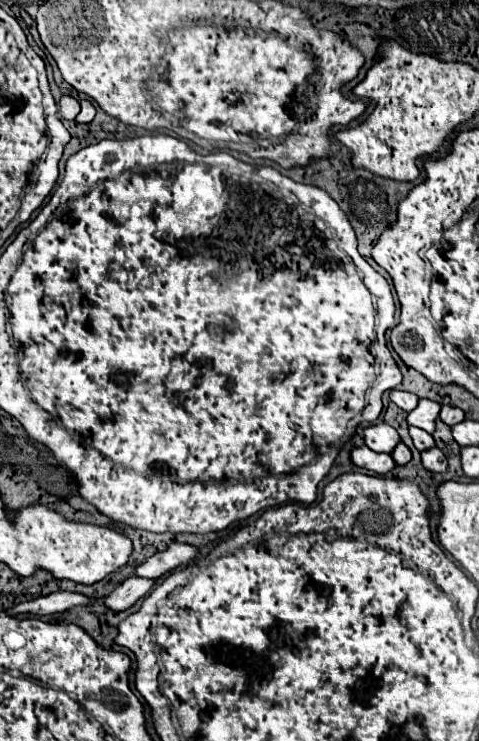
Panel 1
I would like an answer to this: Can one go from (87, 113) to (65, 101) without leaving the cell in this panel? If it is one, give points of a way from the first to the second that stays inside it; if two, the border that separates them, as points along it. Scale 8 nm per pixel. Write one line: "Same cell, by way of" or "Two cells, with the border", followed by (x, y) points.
Two cells, with the border (75, 120), (76, 116), (78, 116), (81, 110), (80, 101)

